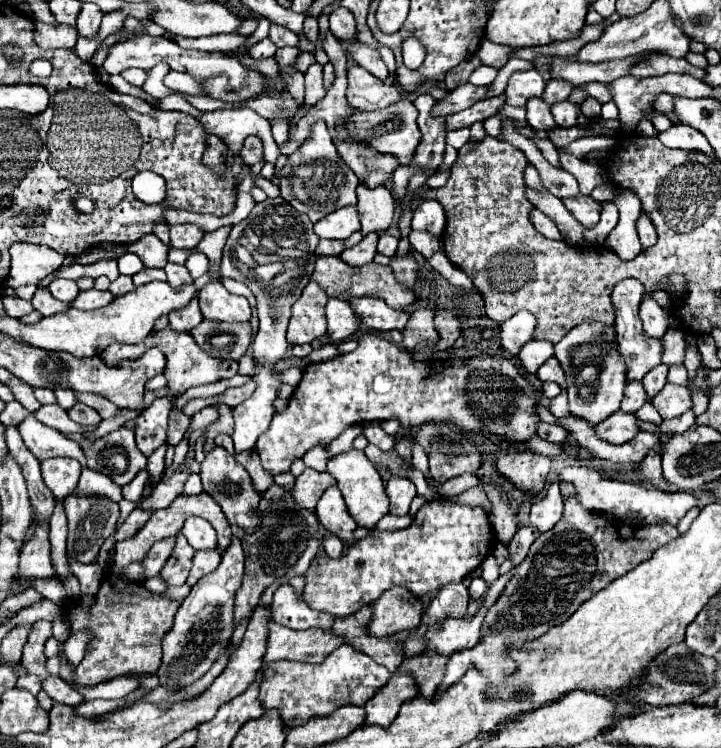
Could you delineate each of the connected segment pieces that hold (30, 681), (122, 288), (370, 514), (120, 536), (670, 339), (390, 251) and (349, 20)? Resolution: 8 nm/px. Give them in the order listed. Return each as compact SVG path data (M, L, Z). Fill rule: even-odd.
M26 674L26 676L20 676L18 678L18 684L16 686L18 688L26 688L26 690L30 690L36 696L40 692L40 678L36 678L32 674Z
M118 276L112 284L110 284L110 292L114 294L114 296L122 296L122 294L126 294L126 292L132 292L136 286L132 284L132 276Z
M348 450L344 454L338 454L336 458L328 460L328 472L336 478L336 484L346 500L346 508L350 512L350 516L356 520L358 526L366 526L366 528L374 528L374 524L388 514L388 498L384 492L384 484L382 478L376 470L376 466L364 456L364 452L360 450Z
M140 508L132 510L130 516L126 518L126 522L116 530L116 540L122 542L122 540L126 540L126 538L132 538L132 536L148 522L150 514L152 514L152 512L146 512L146 510L140 510Z
M668 328L668 332L662 338L664 342L664 354L662 354L662 362L668 366L680 366L684 364L684 356L686 356L686 342L684 342L684 332L678 328Z
M382 232L380 240L378 240L378 252L392 258L396 254L396 248L398 248L398 238L390 236L388 232Z
M336 8L330 16L330 22L332 22L332 34L344 42L344 44L350 44L350 42L356 42L356 28L354 28L354 14L346 8Z

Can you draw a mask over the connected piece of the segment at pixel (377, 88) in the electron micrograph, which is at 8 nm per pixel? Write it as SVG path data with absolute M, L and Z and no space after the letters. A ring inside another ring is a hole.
M350 66L346 98L348 104L356 110L372 112L396 104L398 100L402 100L402 94L394 84L378 80L376 76L368 74L368 70L364 70L362 66Z

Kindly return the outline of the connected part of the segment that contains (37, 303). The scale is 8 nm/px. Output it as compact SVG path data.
M38 288L34 298L32 298L32 306L42 314L42 316L52 316L64 310L70 310L70 304L64 304L56 298L52 298L52 294L46 288Z

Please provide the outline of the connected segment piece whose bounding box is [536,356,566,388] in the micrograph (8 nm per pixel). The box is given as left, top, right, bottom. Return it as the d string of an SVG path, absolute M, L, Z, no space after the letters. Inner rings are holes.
M548 358L536 372L536 376L542 380L542 382L558 382L562 388L566 388L566 380L564 380L564 372L560 368L560 362L556 362L556 358Z

